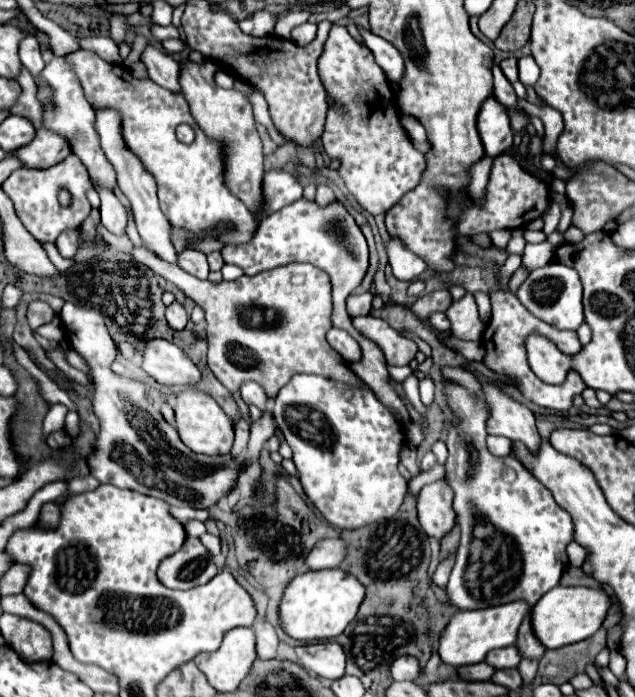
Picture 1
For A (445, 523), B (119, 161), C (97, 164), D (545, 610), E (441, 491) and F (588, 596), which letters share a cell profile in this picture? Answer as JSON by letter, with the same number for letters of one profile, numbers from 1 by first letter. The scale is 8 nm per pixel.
{"A":1,"B":2,"C":3,"D":4,"E":1,"F":4}

